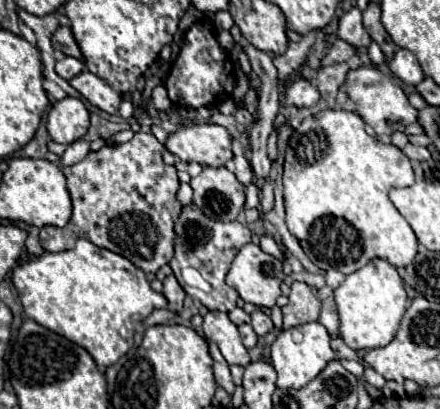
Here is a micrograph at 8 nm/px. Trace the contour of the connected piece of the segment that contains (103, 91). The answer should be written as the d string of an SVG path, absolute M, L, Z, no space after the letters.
M84 69L80 75L70 79L70 85L92 105L100 107L106 113L118 113L120 95L100 77L92 75L88 69Z

